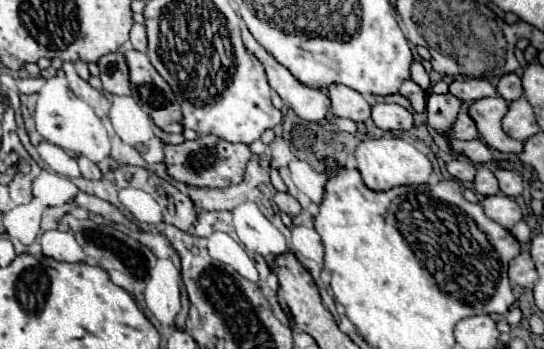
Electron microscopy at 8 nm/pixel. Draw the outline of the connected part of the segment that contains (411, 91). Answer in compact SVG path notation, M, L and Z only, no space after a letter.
M405 81L403 85L401 85L401 89L399 89L399 95L403 97L403 95L407 95L407 99L411 101L411 105L413 105L413 109L415 111L425 111L425 99L423 99L423 95L425 95L425 91L417 85L417 83L413 83L413 81Z

